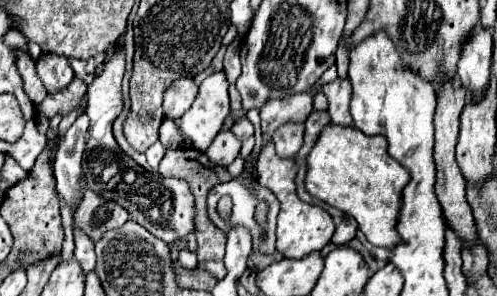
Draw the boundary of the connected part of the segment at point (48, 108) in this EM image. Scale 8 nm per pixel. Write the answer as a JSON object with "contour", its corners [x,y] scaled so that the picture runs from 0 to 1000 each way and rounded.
{"contour":[[[143,274],[135,287],[135,307],[119,307],[119,321],[95,321],[78,348],[78,385],[95,399],[105,399],[115,382],[131,389],[155,361],[155,348],[171,314],[175,314],[175,287],[167,274]]]}

